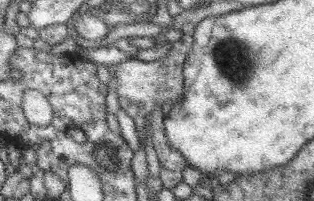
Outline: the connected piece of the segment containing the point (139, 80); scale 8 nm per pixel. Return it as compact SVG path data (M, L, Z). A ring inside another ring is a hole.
M182 34L177 42L170 44L170 50L163 58L144 62L138 59L124 59L115 64L113 78L116 81L116 94L119 108L132 118L139 142L144 143L144 126L149 124L148 116L154 106L164 102L180 100L183 89L182 67L187 53L191 50L193 39L190 34Z

